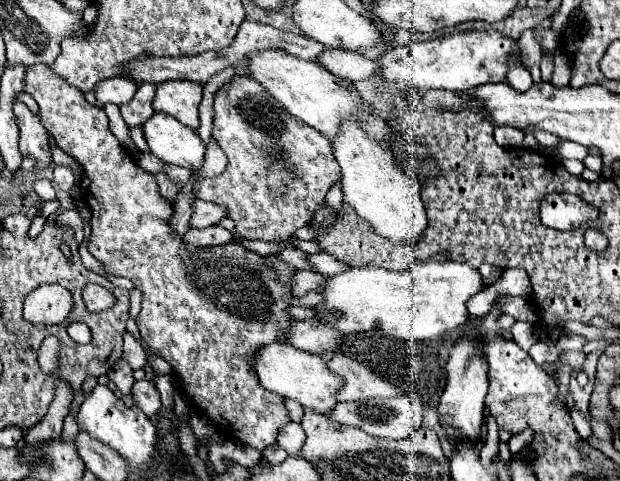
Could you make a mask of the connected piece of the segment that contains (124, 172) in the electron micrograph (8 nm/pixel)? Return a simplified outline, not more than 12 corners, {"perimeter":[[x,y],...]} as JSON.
{"perimeter":[[48,64],[26,92],[82,166],[88,252],[220,432],[290,422],[252,360],[284,342],[296,270],[194,248],[102,108]]}

